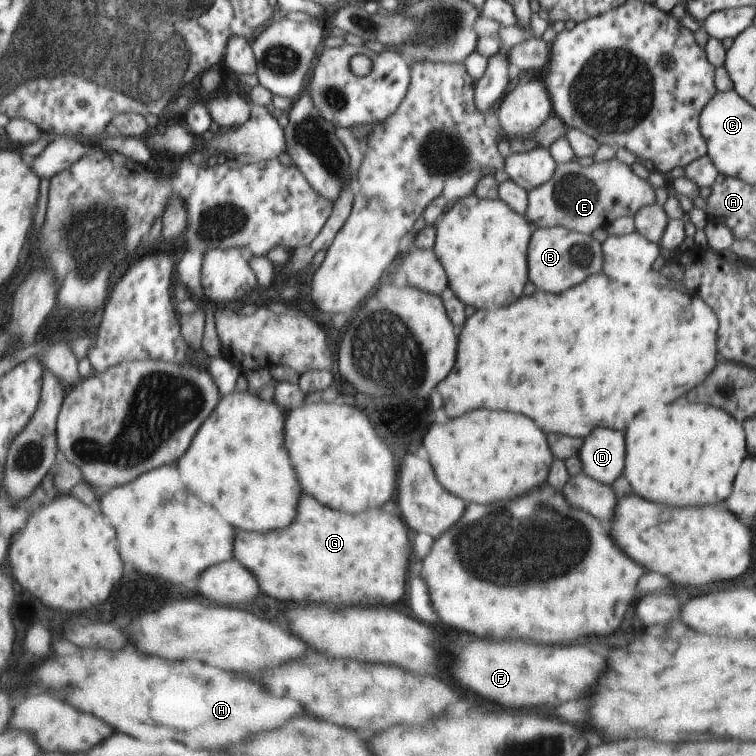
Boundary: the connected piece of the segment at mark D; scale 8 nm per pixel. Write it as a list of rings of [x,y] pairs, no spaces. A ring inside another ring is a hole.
[[[597,428],[593,436],[585,438],[577,452],[582,473],[595,482],[606,485],[615,482],[623,472],[626,457],[623,434],[609,428]]]

